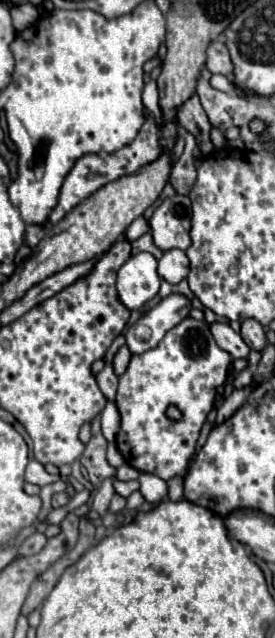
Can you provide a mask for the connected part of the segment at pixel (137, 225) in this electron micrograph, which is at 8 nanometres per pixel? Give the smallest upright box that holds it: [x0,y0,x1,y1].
[126,218,148,242]

